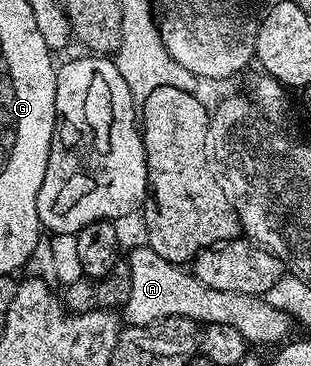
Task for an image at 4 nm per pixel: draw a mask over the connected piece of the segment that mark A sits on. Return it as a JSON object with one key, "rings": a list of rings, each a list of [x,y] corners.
{"rings":[[[146,244],[133,248],[132,255],[126,258],[126,265],[130,272],[130,296],[122,307],[122,314],[133,326],[149,326],[174,316],[190,318],[197,324],[230,324],[230,328],[238,328],[238,332],[242,332],[244,339],[253,347],[275,347],[289,337],[287,334],[294,327],[289,314],[271,306],[267,297],[218,292],[218,288],[202,284],[202,280],[198,280],[183,265],[162,260],[162,256]]]}

